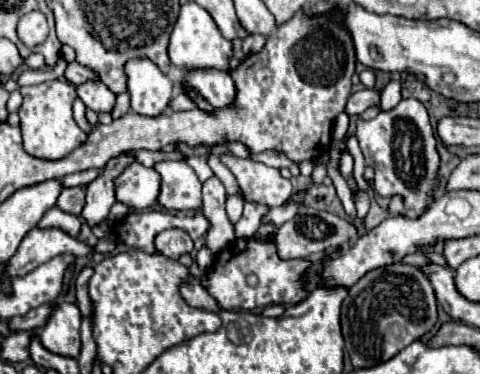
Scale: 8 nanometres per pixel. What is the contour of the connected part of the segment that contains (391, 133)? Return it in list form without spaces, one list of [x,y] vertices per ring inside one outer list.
[[[407,98],[401,100],[393,110],[379,112],[373,120],[357,120],[355,136],[359,140],[359,148],[365,156],[365,162],[375,168],[375,192],[379,196],[403,196],[405,198],[405,212],[411,218],[423,214],[423,210],[431,202],[431,192],[437,190],[437,168],[439,168],[439,154],[437,154],[437,140],[433,128],[429,124],[429,116],[425,106],[415,100]]]

